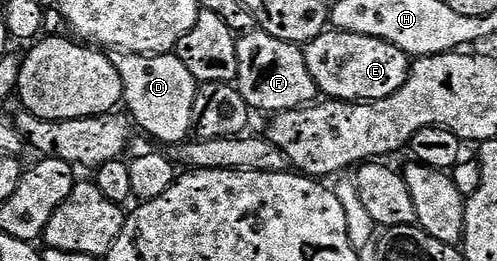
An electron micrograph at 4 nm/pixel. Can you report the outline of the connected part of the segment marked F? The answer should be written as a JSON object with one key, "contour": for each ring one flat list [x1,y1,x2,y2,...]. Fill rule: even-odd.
{"contour":[[262,31,249,32,249,39,245,40,247,40,247,49,237,40,239,64,237,88,245,99,248,110,264,109,267,115,274,115,284,113,287,109,310,105,320,96,313,75,309,75,307,54,300,46,282,41]]}

